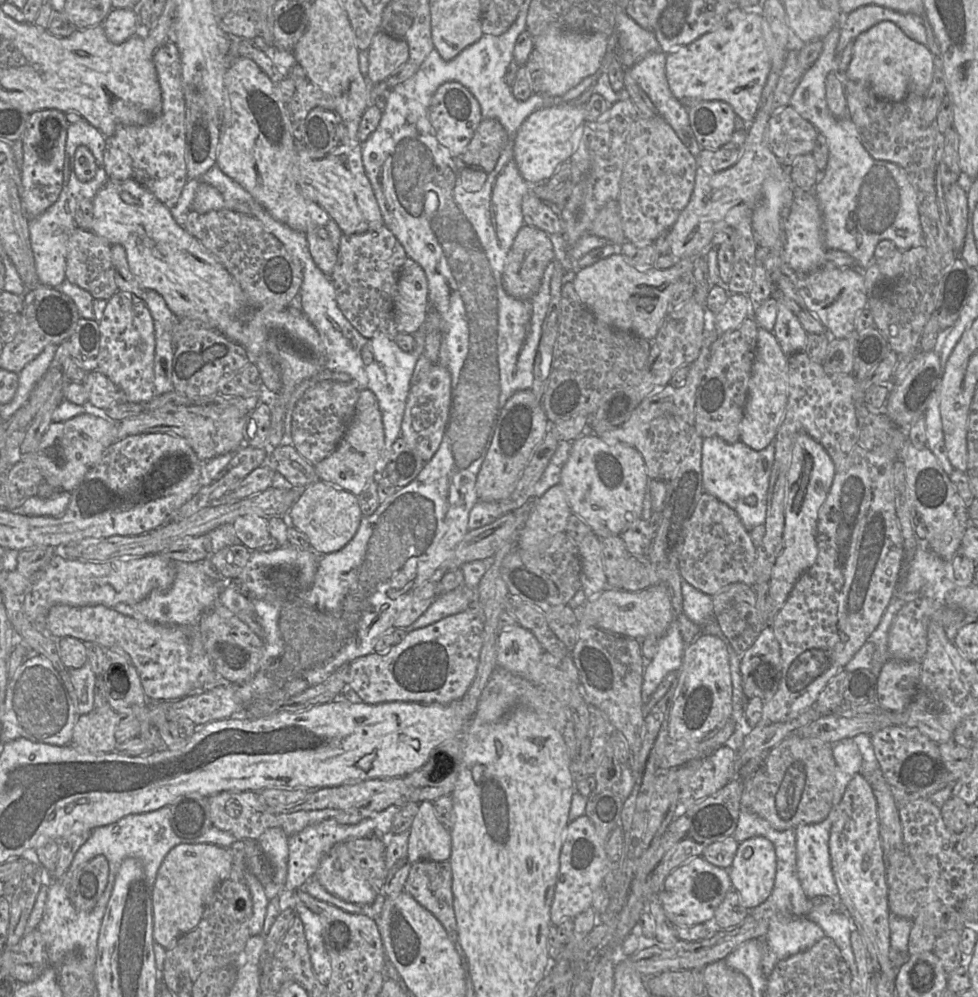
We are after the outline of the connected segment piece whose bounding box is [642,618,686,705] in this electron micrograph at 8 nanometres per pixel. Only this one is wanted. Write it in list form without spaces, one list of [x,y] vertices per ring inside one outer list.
[[[674,618],[666,633],[658,638],[657,651],[652,660],[647,661],[642,684],[642,701],[645,705],[670,672],[677,672],[683,663],[685,642]]]

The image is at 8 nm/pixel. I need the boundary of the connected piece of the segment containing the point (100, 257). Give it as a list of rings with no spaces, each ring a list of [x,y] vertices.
[[[76,227],[68,240],[65,277],[70,283],[88,291],[94,299],[109,300],[118,291],[112,264],[111,244],[90,230]]]

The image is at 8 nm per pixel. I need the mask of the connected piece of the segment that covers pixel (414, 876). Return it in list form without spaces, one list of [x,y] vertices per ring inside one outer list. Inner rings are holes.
[[[420,860],[411,865],[411,869],[404,885],[404,890],[410,894],[422,907],[431,912],[446,930],[449,939],[454,944],[460,955],[464,972],[469,971],[466,955],[461,947],[458,927],[455,917],[453,892],[452,892],[452,871],[449,861]]]

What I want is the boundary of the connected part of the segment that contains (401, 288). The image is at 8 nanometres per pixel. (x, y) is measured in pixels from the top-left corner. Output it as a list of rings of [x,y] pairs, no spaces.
[[[407,258],[398,279],[394,300],[396,331],[413,335],[424,325],[428,310],[426,274],[417,262]]]

